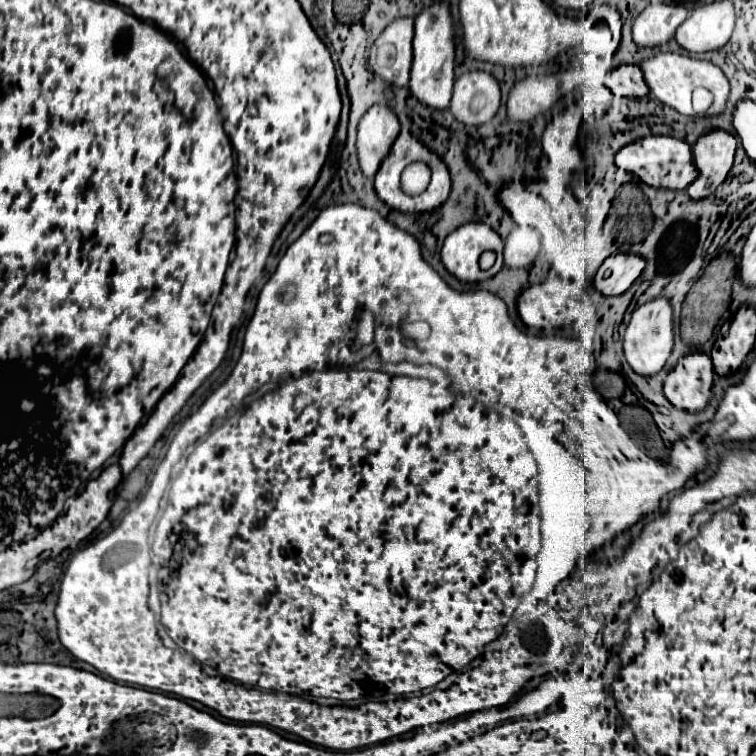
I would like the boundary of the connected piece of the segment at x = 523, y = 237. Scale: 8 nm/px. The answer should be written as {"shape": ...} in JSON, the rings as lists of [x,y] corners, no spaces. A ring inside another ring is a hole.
{"shape":[[[515,226],[505,240],[505,266],[521,268],[535,260],[541,242],[535,242],[535,230]]]}

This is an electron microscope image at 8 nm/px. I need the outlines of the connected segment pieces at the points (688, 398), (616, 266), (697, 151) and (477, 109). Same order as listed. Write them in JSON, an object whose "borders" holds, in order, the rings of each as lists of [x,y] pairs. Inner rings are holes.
{"borders":[[[[703,350],[689,352],[665,378],[665,396],[673,406],[683,410],[703,410],[711,396],[713,384],[711,354]]],[[[615,252],[599,266],[595,276],[595,288],[605,296],[623,294],[641,276],[643,268],[645,268],[643,256]]],[[[711,128],[693,144],[693,162],[697,178],[687,186],[691,198],[703,198],[715,192],[733,166],[737,138],[721,128]]],[[[471,70],[455,80],[451,112],[463,124],[485,124],[489,122],[501,102],[501,88],[493,74],[485,70]]]]}

